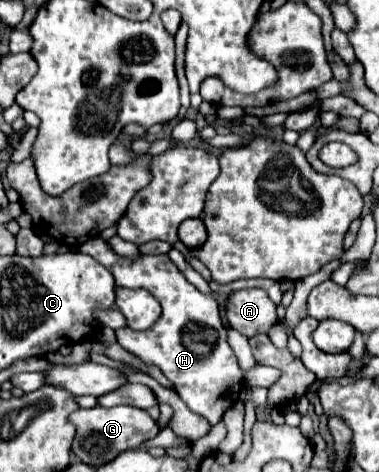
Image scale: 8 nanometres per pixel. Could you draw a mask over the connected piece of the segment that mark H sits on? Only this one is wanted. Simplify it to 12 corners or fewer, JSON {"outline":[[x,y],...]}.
{"outline":[[93,255],[163,307],[117,343],[157,365],[185,403],[225,413],[243,389],[217,301],[167,255]]}

